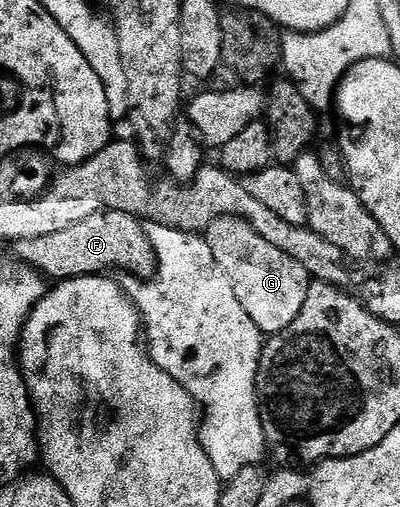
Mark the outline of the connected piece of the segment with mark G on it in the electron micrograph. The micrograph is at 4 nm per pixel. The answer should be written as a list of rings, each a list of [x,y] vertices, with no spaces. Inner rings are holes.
[[[222,217],[205,231],[209,247],[213,247],[213,259],[221,263],[221,271],[229,275],[233,291],[237,291],[237,303],[245,307],[245,315],[257,323],[264,335],[274,335],[285,331],[305,304],[312,278],[308,277],[305,267],[297,263],[285,251],[277,251],[273,243],[268,243],[253,231],[250,223],[241,217]]]

